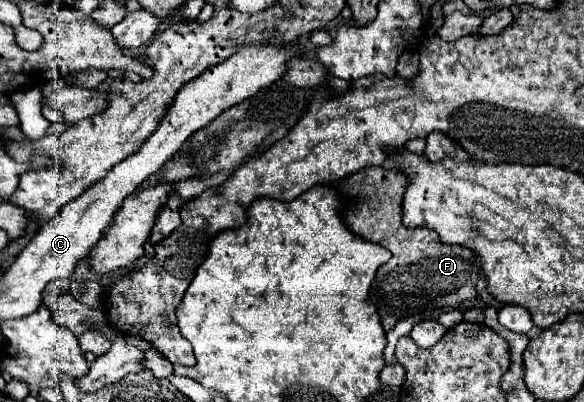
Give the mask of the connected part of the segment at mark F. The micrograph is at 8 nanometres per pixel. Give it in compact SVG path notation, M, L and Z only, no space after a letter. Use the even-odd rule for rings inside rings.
M372 166L352 174L344 180L344 184L340 184L340 192L352 200L344 214L348 228L368 242L376 242L392 252L388 264L378 268L376 280L370 288L370 300L376 304L386 332L390 332L398 320L410 314L456 306L458 302L476 298L476 254L458 244L442 244L432 228L408 228L402 224L402 198L408 182L410 178L404 172Z

